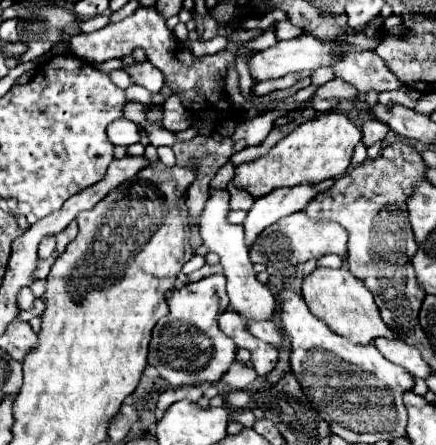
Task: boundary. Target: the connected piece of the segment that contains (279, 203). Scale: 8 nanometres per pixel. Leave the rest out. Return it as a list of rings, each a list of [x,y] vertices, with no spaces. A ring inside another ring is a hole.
[[[297,185],[297,187],[275,189],[271,193],[267,193],[265,197],[255,199],[255,203],[243,223],[247,249],[251,249],[251,243],[255,243],[255,239],[261,235],[261,231],[265,231],[271,223],[275,223],[281,217],[287,217],[295,211],[301,211],[315,195],[317,195],[317,191],[313,185]]]

